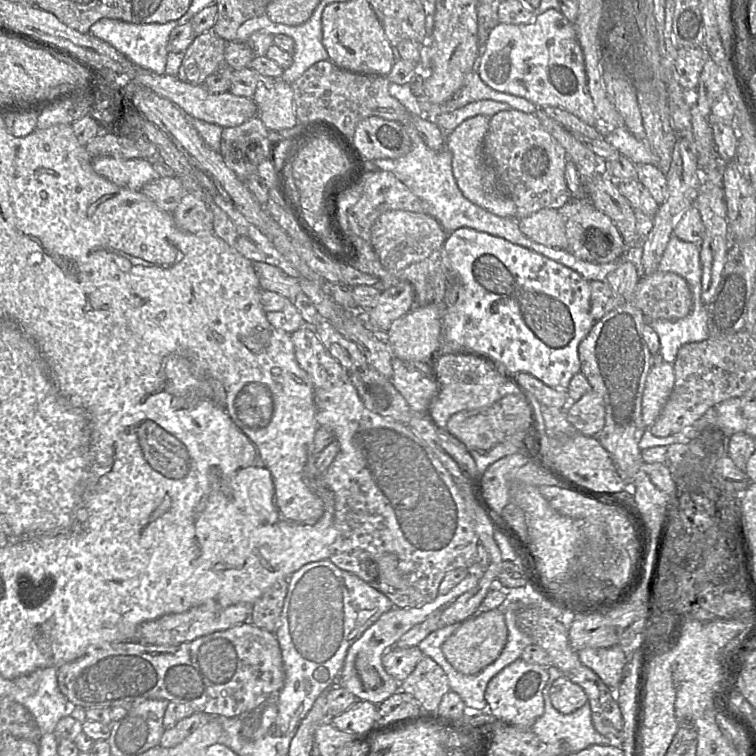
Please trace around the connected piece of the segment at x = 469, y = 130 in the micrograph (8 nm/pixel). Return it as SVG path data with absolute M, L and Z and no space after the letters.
M484 115L468 118L446 135L445 147L452 154L452 173L458 188L470 202L497 216L516 218L514 202L499 187L484 157L483 143L488 119Z

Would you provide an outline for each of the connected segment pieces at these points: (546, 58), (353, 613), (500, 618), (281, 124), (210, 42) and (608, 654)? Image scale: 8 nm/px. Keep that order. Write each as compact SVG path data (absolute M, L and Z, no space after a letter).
M548 9L525 24L499 23L488 34L476 68L490 88L525 98L536 106L560 107L587 124L607 127L598 117L588 90L584 56L573 22L559 9Z
M329 559L310 562L303 565L288 578L288 591L284 599L279 624L274 634L281 650L285 672L284 685L279 691L277 709L285 709L288 717L280 727L281 735L287 730L290 736L295 732L317 697L336 685L349 647L370 627L383 613L391 610L394 604L383 593L373 588L359 576L343 570Z
M502 608L492 609L472 616L461 622L459 628L442 644L442 651L447 661L455 670L465 675L475 675L494 662L502 652L507 642L508 630Z
M279 78L273 84L258 85L252 99L257 105L257 116L268 130L293 128L298 124L292 86L283 78Z
M212 30L197 35L183 54L177 78L189 84L203 84L205 79L225 66L226 41Z
M621 647L585 648L577 652L583 665L595 672L611 689L616 689L623 678L626 654Z

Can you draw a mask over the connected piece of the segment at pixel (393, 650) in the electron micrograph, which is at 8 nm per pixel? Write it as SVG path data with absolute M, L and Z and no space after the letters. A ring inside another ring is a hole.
M418 646L391 647L385 649L382 665L389 675L401 683L413 671L423 656L424 654Z

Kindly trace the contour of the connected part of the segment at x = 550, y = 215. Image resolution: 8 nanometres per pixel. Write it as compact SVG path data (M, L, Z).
M544 208L518 218L518 227L527 238L538 244L567 249L565 222L556 208Z

